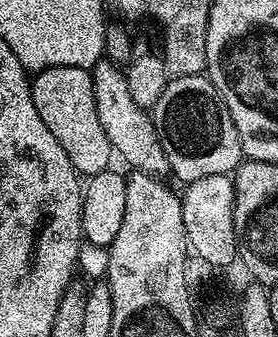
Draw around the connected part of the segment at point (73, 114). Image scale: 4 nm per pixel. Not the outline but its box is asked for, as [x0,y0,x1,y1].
[31,66,114,176]

